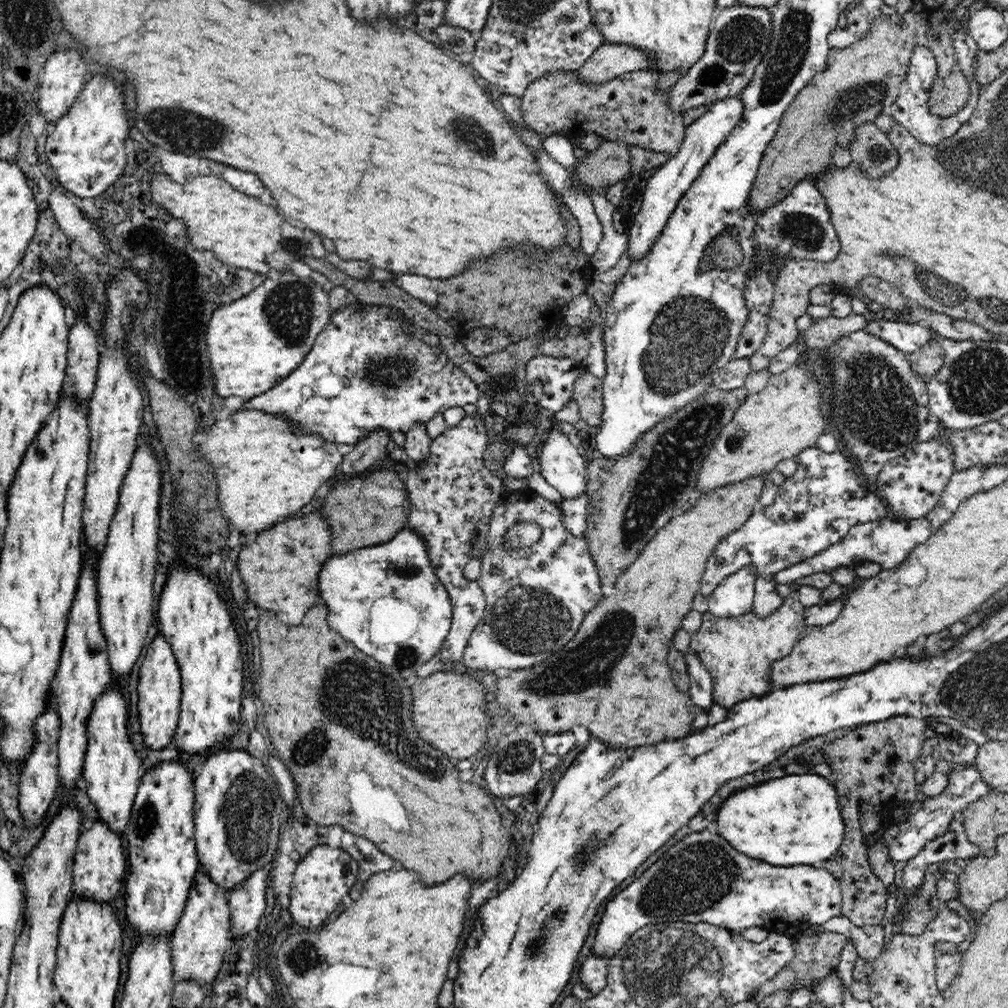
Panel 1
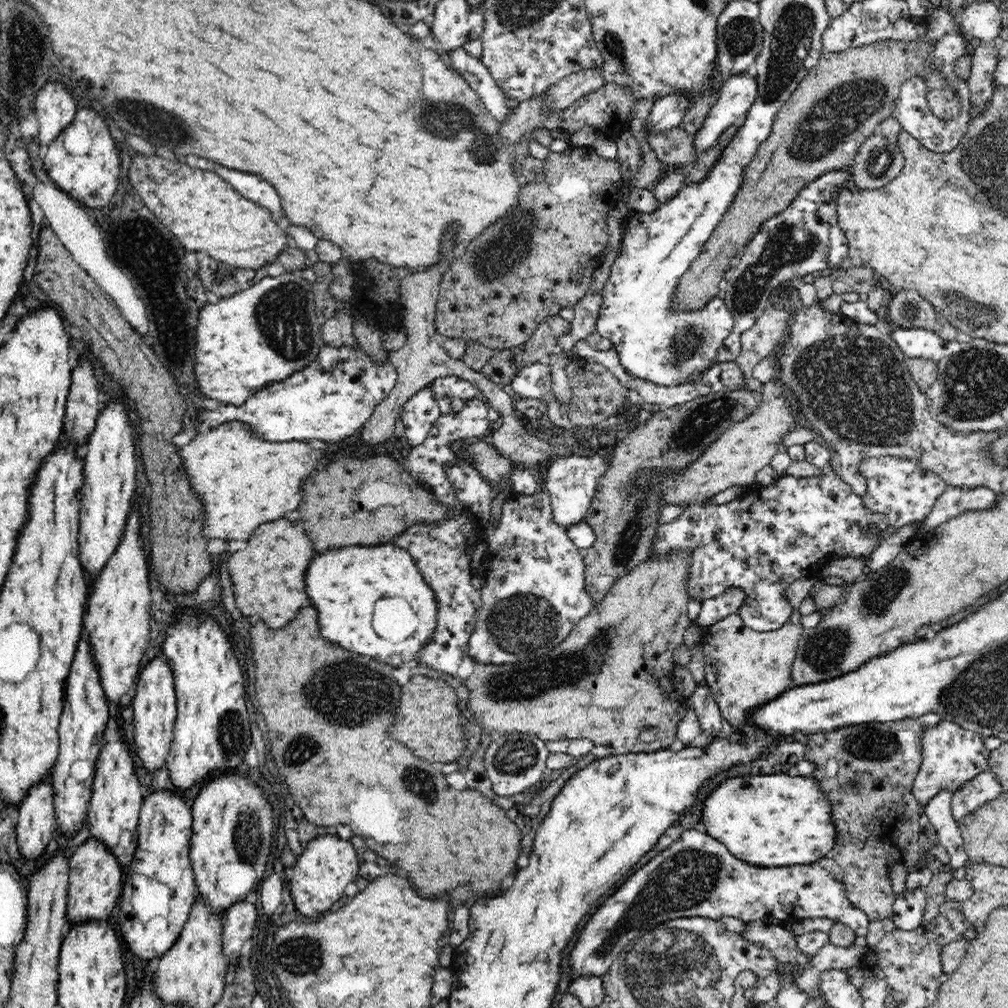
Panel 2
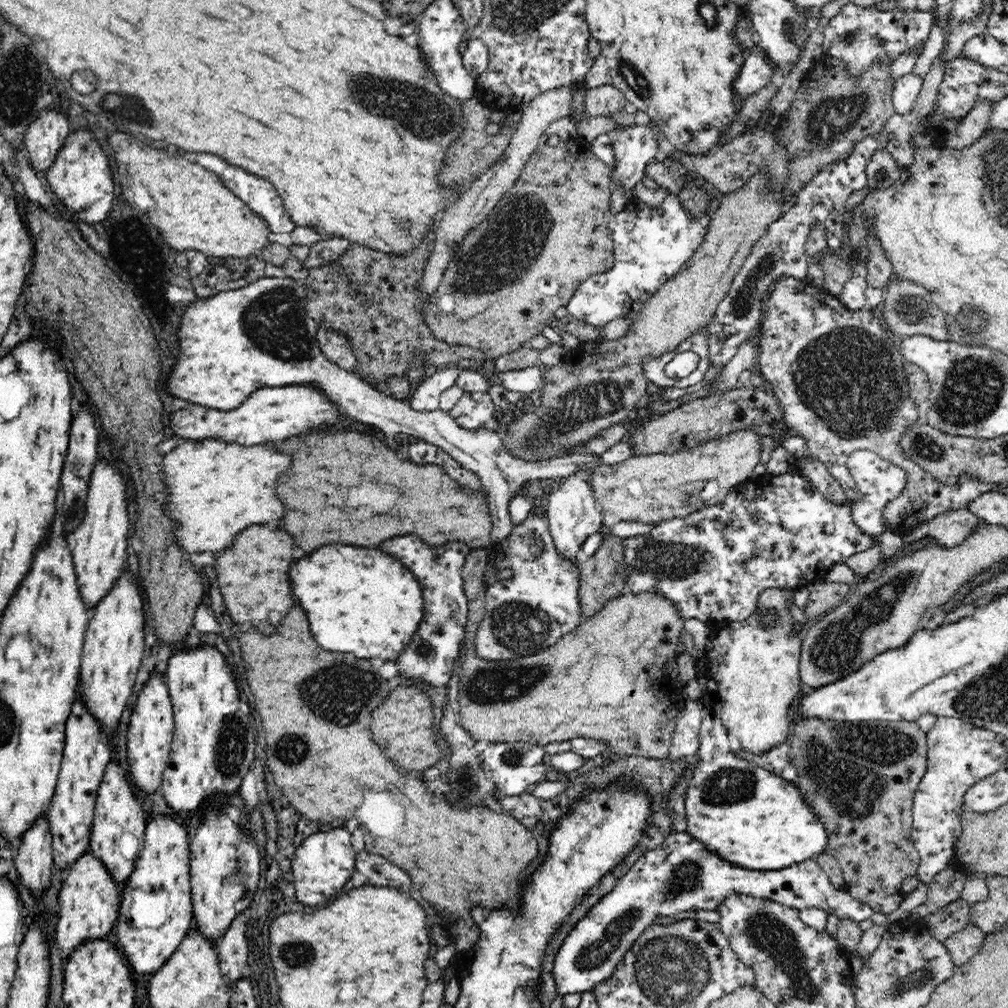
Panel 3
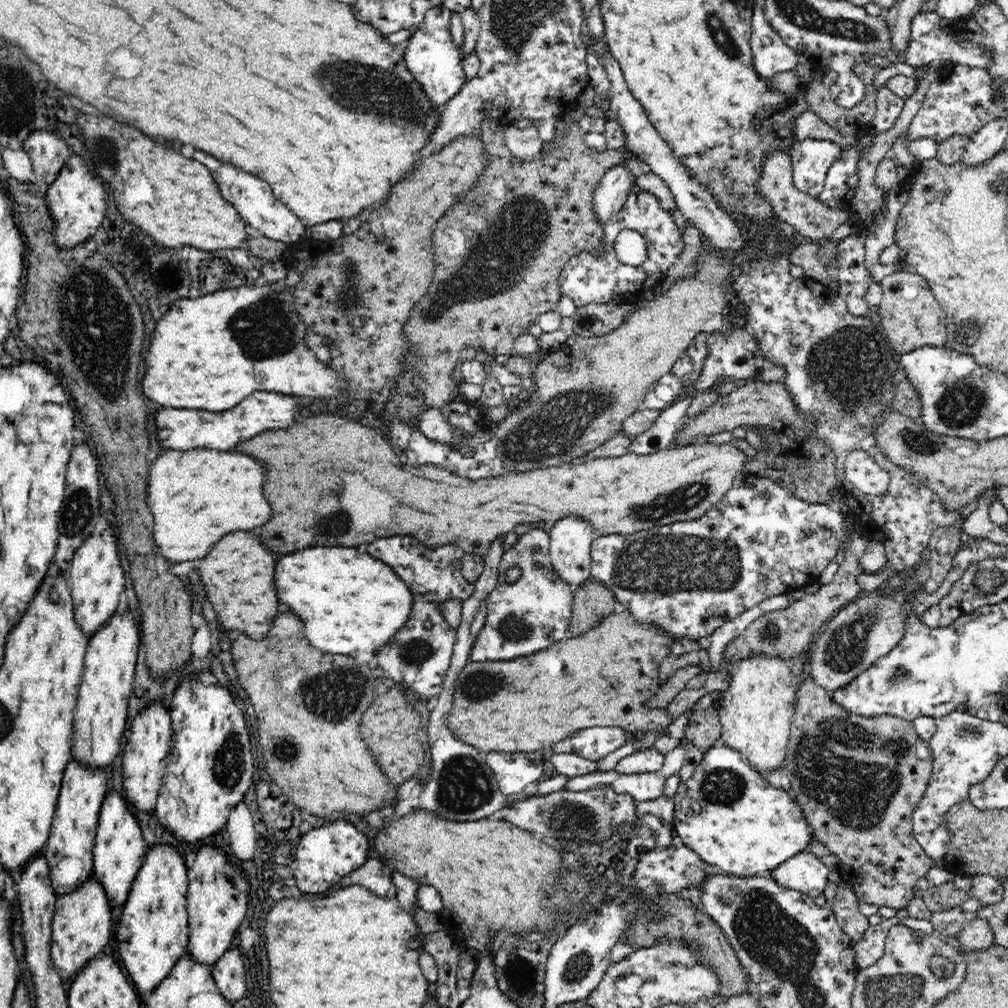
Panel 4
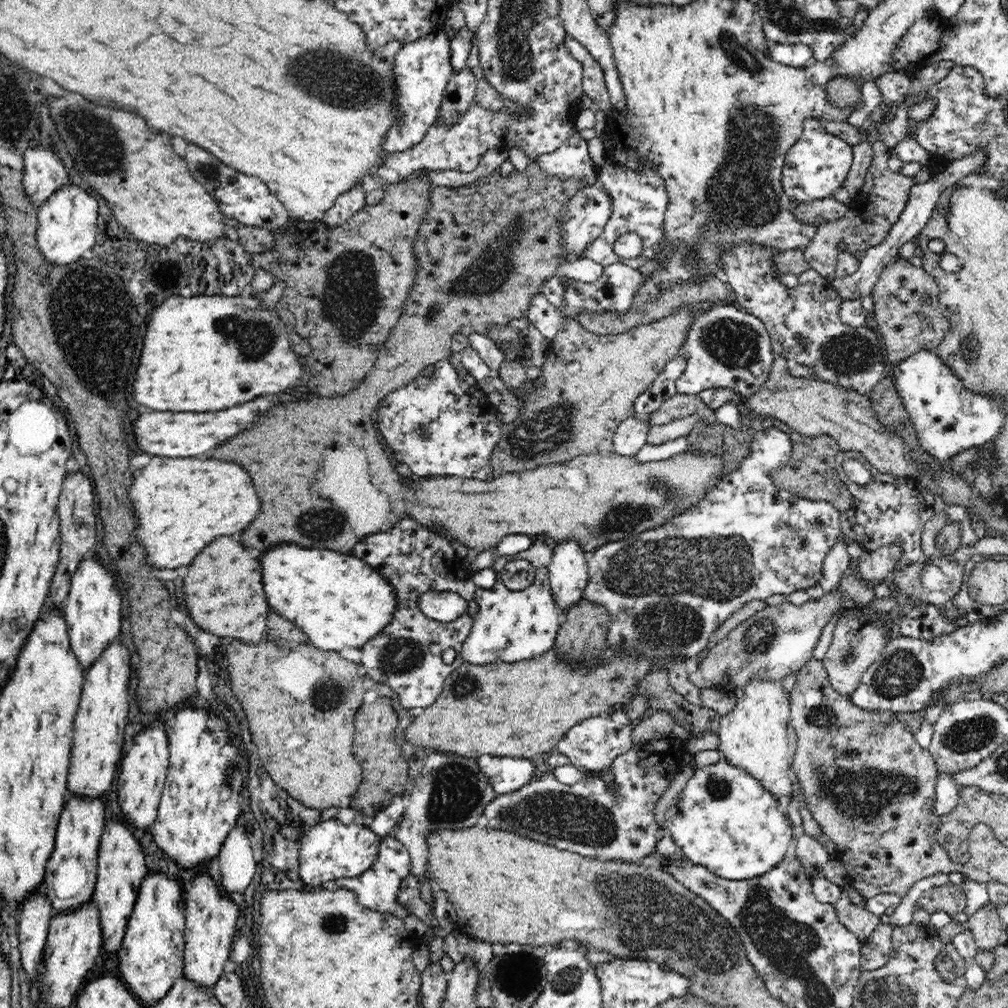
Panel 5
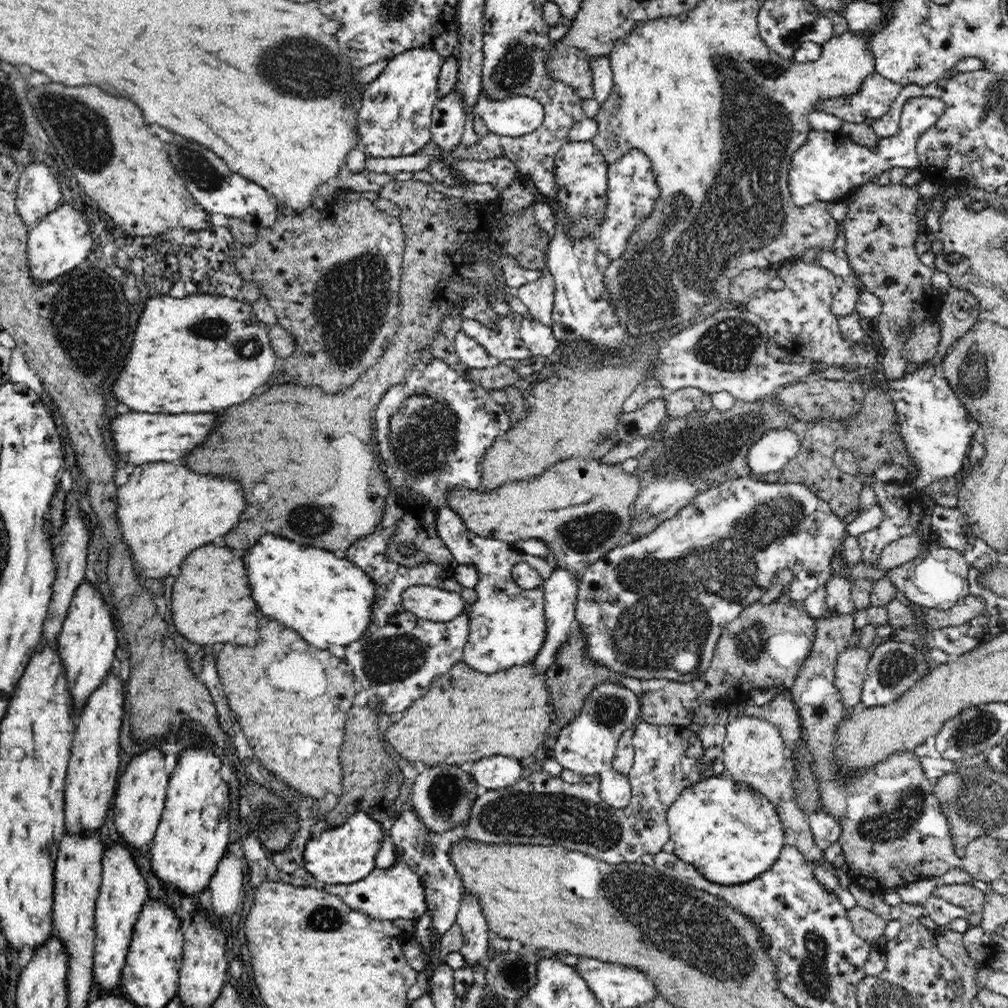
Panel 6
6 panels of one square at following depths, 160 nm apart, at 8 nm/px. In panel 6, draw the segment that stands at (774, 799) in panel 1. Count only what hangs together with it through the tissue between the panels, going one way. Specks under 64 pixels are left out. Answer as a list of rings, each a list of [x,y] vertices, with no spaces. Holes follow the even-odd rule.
[[[727,773],[690,785],[667,810],[670,839],[674,842],[673,854],[687,865],[694,866],[700,877],[720,886],[742,885],[754,881],[780,859],[784,831],[778,818],[774,804],[762,796],[762,793],[750,788],[750,785],[734,780]]]

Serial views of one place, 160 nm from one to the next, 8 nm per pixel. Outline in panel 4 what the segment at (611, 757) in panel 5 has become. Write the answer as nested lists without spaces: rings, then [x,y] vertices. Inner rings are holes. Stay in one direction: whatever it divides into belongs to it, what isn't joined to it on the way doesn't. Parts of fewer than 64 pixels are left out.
[[[588,726],[557,742],[550,753],[572,753],[599,763],[607,754],[624,746],[628,740],[628,731],[624,727]]]

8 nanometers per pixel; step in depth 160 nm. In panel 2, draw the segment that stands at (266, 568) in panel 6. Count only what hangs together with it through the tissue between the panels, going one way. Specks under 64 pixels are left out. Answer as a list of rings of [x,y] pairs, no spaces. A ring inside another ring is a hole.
[[[396,544],[350,546],[316,556],[306,572],[306,592],[318,610],[320,632],[326,640],[338,642],[350,652],[370,656],[380,664],[397,667],[402,662],[417,660],[419,650],[426,646],[427,639],[434,632],[434,590],[423,580],[410,553],[398,550]]]

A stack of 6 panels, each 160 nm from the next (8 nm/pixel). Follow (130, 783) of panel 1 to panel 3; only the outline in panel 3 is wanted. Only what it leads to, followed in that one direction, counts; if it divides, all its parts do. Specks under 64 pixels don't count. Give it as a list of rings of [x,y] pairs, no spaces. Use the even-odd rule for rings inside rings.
[[[110,761],[98,789],[89,852],[102,862],[112,881],[119,886],[130,878],[130,874],[133,874],[145,841],[148,814],[142,810],[142,802],[135,793],[122,766]]]

